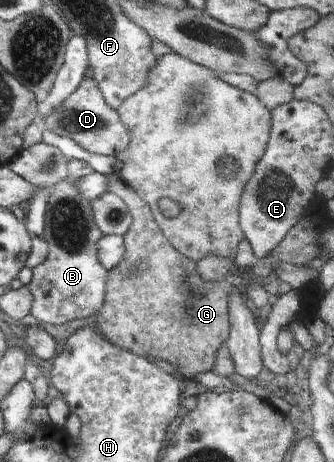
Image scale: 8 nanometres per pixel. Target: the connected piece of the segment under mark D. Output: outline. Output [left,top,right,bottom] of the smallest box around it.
[40,77,130,155]

